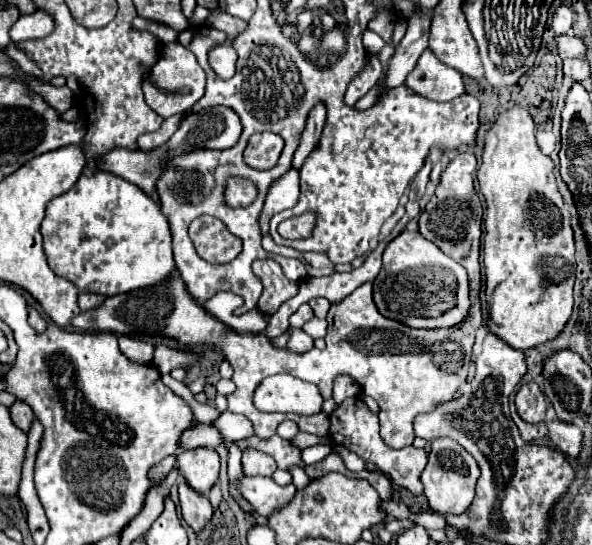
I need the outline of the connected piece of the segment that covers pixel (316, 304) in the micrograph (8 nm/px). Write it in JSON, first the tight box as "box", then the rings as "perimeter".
{"box":[309,299,329,319],"perimeter":[[[311,299],[309,301],[309,305],[311,305],[311,309],[313,309],[313,313],[315,313],[315,317],[319,317],[319,319],[325,319],[325,315],[327,315],[327,311],[329,311],[329,301],[327,299]]]}

